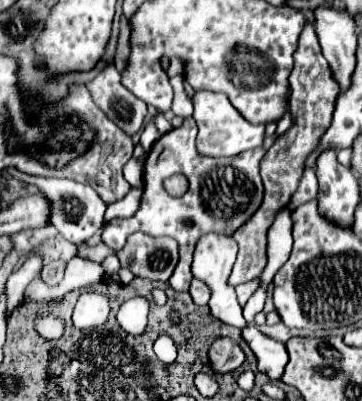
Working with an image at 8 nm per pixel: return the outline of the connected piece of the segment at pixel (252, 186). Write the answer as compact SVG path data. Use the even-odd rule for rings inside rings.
M187 117L183 121L183 125L179 129L171 129L169 133L165 133L149 151L147 159L145 159L145 175L143 175L143 197L141 197L141 205L137 209L137 213L133 217L127 219L111 219L109 223L105 223L103 229L103 243L109 245L111 249L121 249L127 241L129 235L133 233L145 233L151 237L159 237L159 235L169 235L179 243L179 263L175 267L175 273L171 275L171 287L175 291L187 291L189 283L193 279L191 275L191 257L193 257L193 249L197 245L197 241L207 235L207 233L219 233L219 235L233 235L235 229L239 229L249 217L253 217L253 213L259 209L261 201L263 201L263 181L259 175L259 161L261 157L245 157L243 161L239 157L223 157L223 159L213 159L213 157L205 157L199 155L199 151L195 149L195 121L193 117ZM175 173L181 173L189 179L189 191L183 197L171 197L167 195L167 191L163 189L163 179L171 177ZM191 219L193 225L187 227L183 221Z

